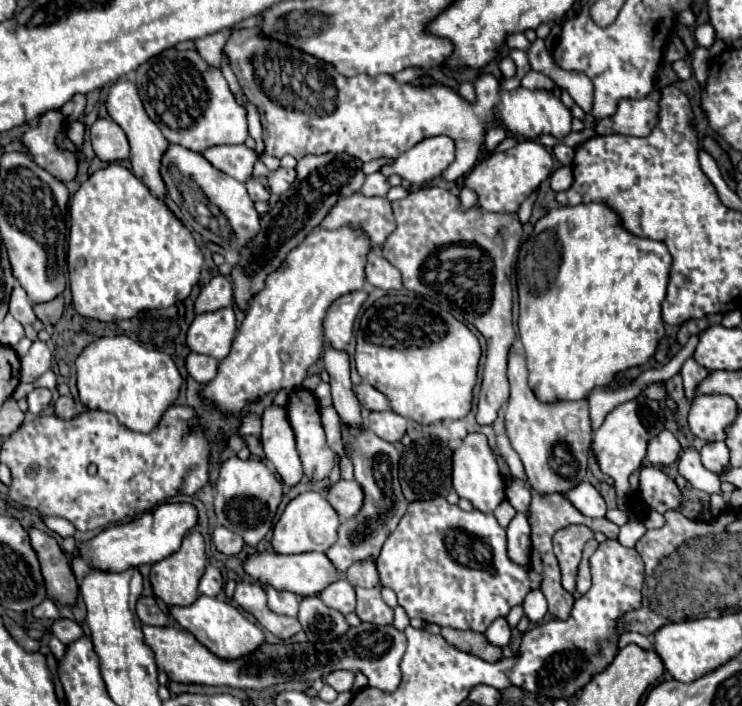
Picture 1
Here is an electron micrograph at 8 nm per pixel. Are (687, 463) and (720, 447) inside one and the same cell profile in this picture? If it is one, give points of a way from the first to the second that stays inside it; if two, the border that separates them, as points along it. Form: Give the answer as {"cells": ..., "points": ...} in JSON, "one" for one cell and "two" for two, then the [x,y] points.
{"cells":"two","points":[[699,452],[704,468],[707,468],[708,470],[710,470],[710,472],[713,472],[714,474],[717,474],[720,477]]}

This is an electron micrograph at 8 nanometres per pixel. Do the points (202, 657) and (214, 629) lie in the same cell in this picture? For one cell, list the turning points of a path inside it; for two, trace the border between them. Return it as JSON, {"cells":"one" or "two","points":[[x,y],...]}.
{"cells":"two","points":[[180,628],[193,634],[200,644],[203,644],[214,656],[222,660],[245,658],[267,643]]}

